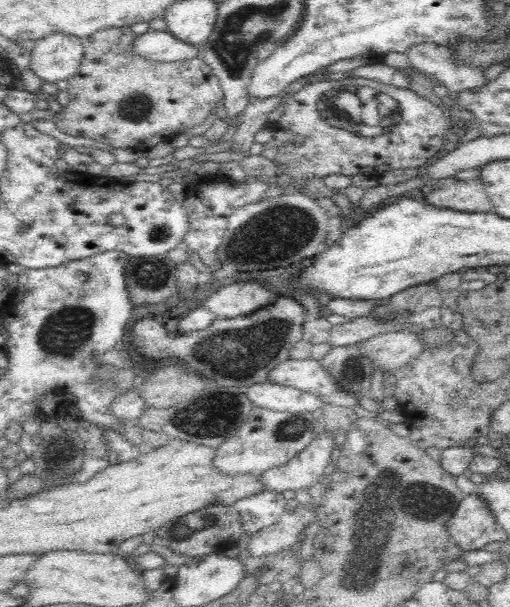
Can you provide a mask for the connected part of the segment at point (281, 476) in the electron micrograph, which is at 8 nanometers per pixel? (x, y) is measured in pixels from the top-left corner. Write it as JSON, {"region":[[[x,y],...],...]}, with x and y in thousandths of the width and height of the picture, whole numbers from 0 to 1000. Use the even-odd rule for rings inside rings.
{"region":[[[622,715],[610,731],[602,733],[586,748],[561,761],[555,768],[539,769],[512,781],[506,781],[508,792],[518,806],[553,814],[557,809],[575,807],[578,811],[592,806],[606,806],[625,796],[635,783],[643,779],[651,764],[645,751],[657,738],[655,722],[647,715]]]}

